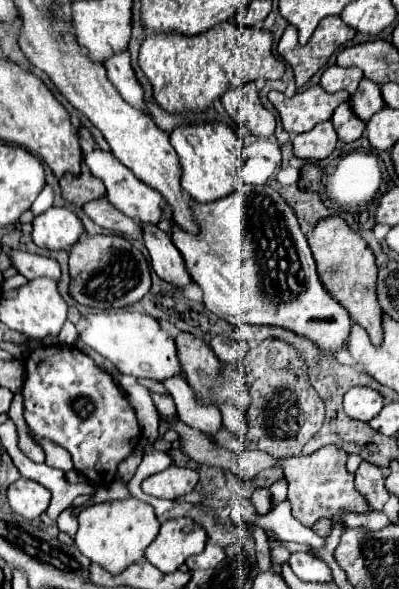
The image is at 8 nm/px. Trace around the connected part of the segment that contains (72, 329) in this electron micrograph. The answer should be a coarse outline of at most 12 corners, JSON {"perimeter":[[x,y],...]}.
{"perimeter":[[70,320],[58,332],[60,344],[74,346],[78,330]]}

